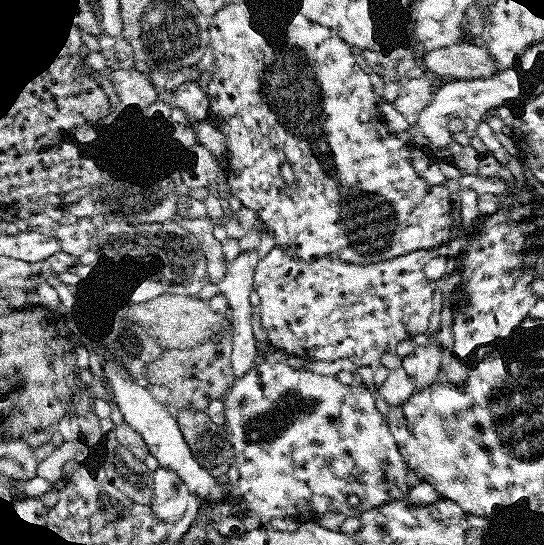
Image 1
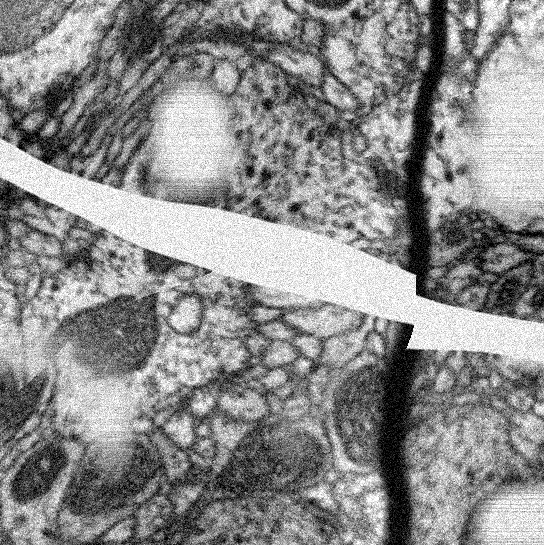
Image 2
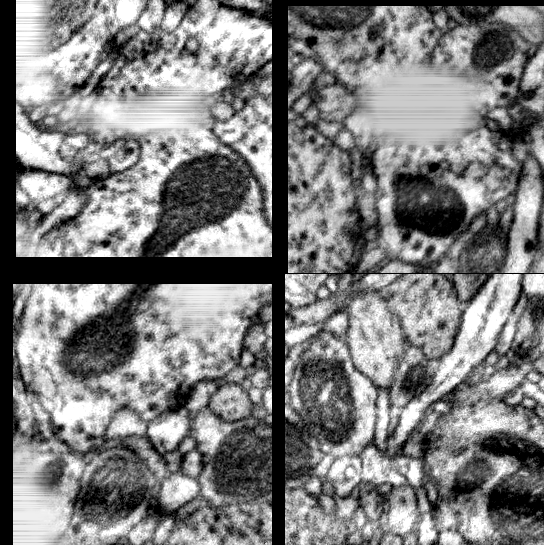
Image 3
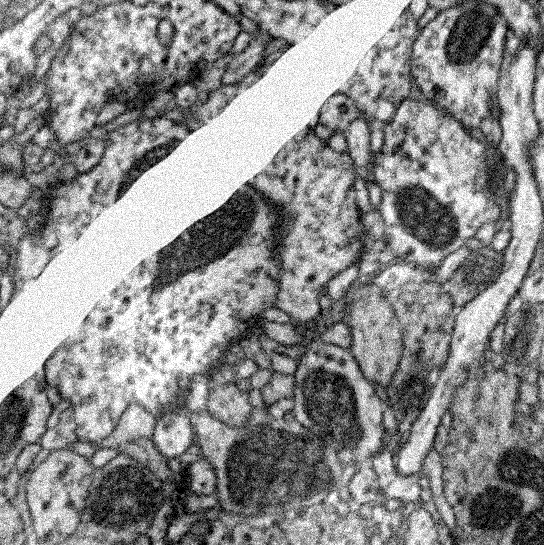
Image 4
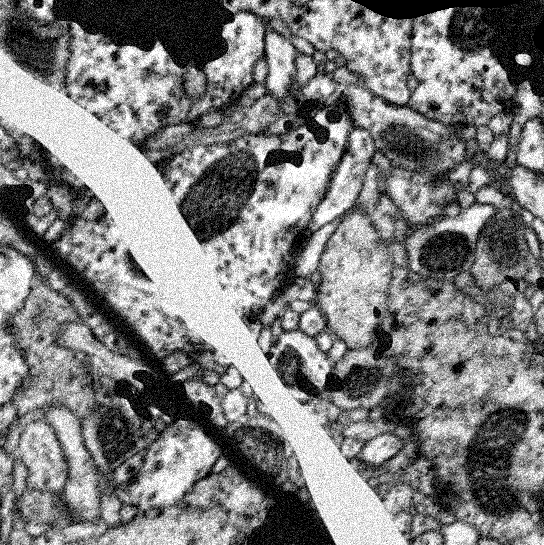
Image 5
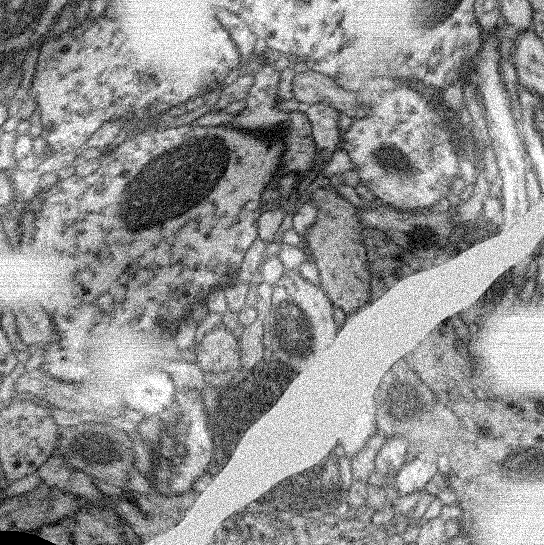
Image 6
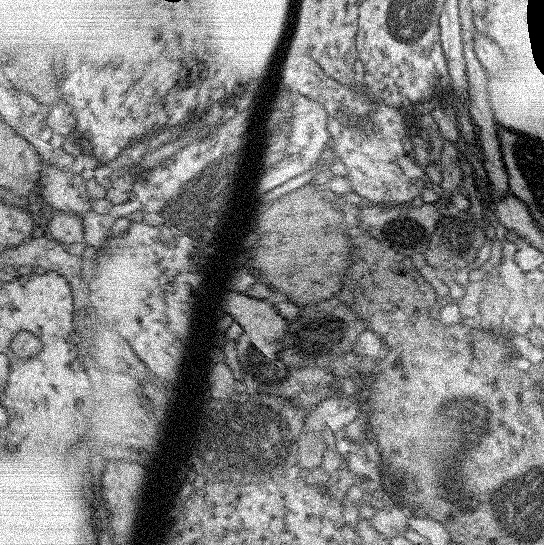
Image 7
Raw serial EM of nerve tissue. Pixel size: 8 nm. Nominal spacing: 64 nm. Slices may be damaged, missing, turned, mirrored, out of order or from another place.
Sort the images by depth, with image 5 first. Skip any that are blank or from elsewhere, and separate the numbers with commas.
5, 7, 6, 4, 3, 1, 2

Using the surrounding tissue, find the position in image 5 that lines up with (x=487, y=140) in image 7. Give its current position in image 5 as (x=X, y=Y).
(x=535, y=139)

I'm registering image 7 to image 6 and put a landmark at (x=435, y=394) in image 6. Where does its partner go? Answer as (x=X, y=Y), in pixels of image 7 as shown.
(x=377, y=325)

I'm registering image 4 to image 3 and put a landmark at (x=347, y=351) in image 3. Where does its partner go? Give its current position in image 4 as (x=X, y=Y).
(x=352, y=362)

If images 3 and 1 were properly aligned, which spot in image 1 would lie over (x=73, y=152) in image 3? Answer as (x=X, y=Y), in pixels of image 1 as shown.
(x=447, y=129)

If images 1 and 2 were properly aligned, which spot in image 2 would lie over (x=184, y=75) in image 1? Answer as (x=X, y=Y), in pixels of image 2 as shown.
(x=159, y=439)

